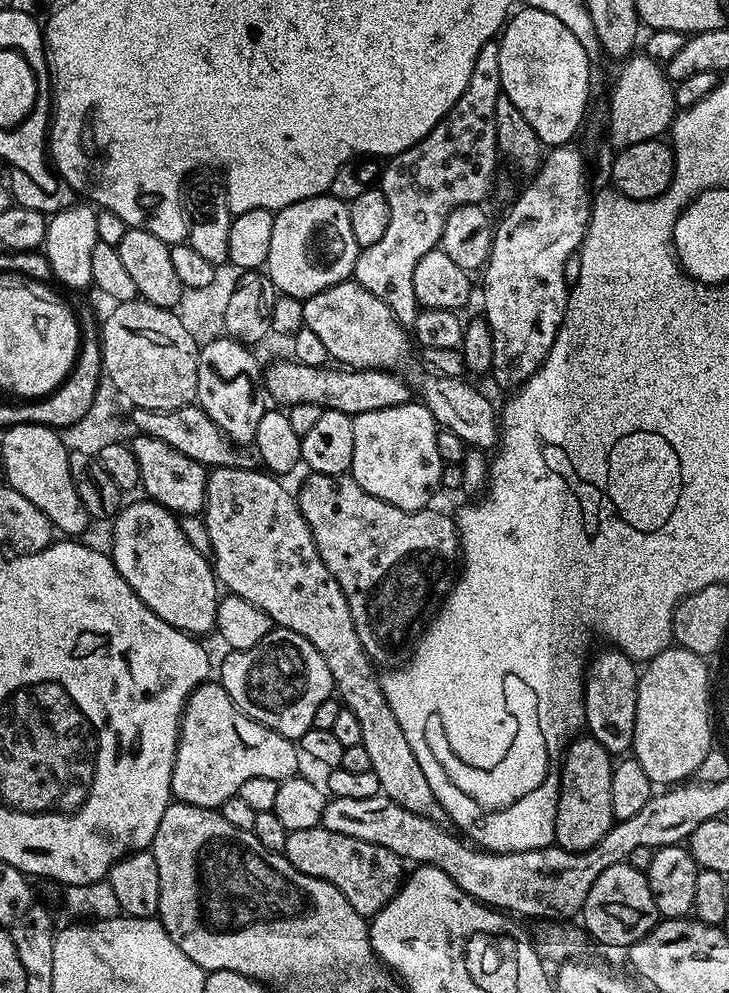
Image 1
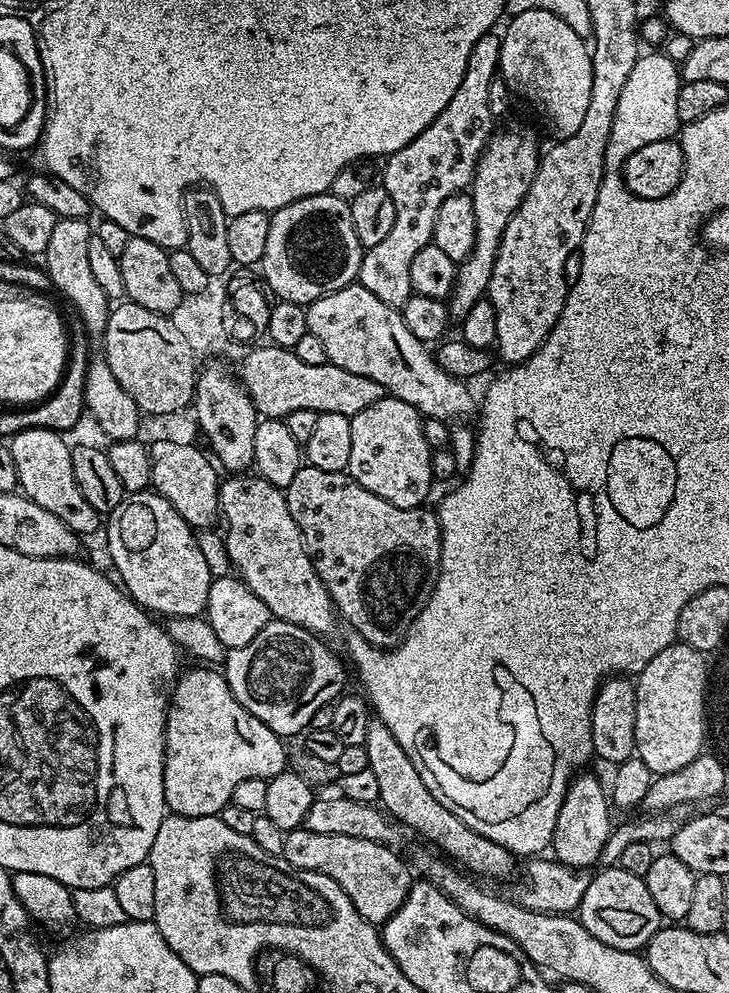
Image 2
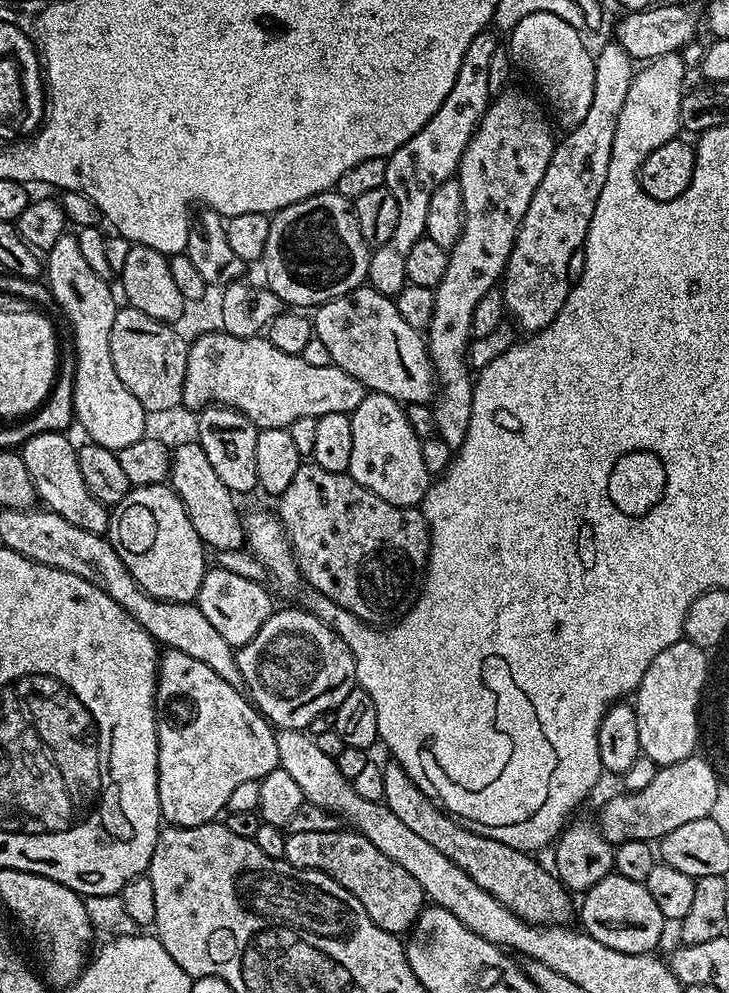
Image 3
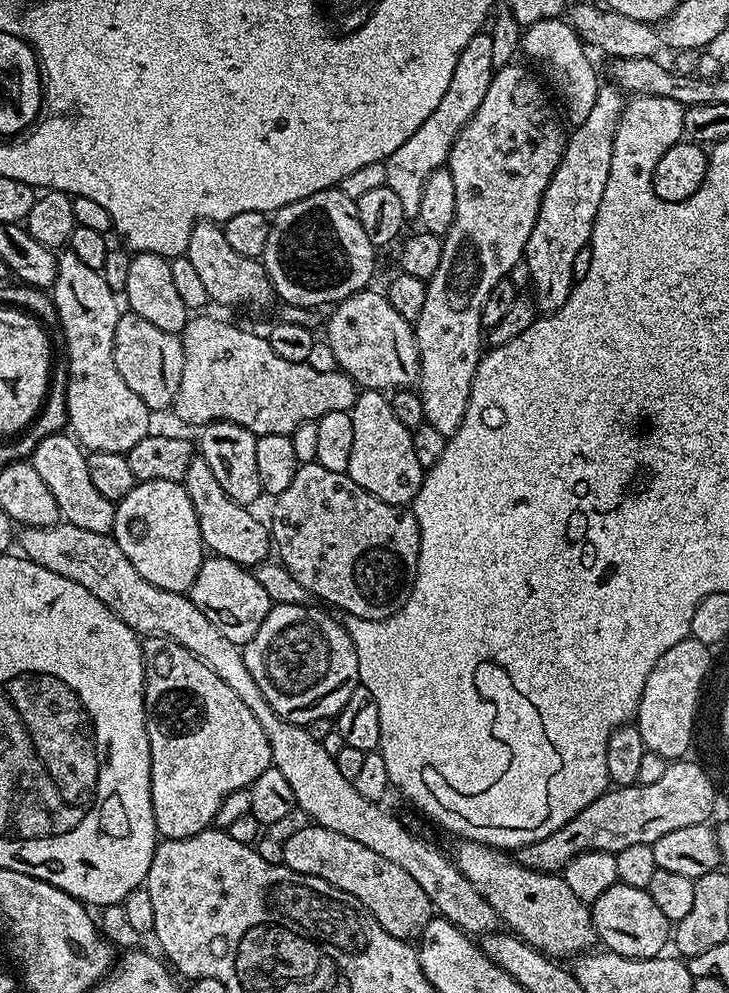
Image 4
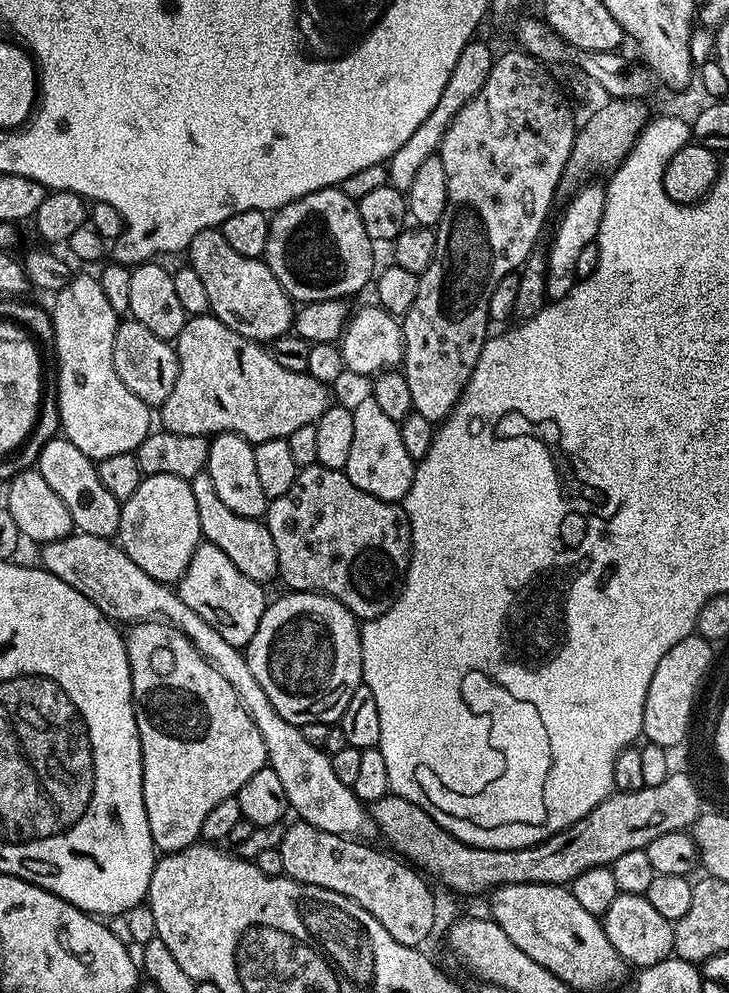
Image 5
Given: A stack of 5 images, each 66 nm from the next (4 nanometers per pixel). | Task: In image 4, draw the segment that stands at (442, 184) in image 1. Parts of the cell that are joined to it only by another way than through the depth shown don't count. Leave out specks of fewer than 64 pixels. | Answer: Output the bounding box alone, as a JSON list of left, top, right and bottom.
[384,30,496,217]

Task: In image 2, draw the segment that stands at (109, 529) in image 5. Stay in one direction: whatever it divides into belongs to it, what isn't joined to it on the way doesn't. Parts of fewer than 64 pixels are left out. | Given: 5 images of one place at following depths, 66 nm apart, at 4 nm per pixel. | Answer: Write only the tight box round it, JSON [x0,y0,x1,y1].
[7,428,102,538]

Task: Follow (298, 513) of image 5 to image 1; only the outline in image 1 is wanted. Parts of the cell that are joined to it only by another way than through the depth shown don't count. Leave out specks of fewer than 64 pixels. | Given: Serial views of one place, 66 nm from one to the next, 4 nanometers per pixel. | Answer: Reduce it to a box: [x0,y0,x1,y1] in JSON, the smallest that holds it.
[295,471,460,665]

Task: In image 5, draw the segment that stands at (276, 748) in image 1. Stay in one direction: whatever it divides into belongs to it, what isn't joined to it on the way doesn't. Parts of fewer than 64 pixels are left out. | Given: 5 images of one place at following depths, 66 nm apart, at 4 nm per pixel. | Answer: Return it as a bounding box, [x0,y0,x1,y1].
[124,620,266,853]

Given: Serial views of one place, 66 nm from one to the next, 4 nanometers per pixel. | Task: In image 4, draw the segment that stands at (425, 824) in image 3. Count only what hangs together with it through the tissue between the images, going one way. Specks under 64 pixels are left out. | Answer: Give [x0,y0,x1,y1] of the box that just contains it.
[450,838,597,958]

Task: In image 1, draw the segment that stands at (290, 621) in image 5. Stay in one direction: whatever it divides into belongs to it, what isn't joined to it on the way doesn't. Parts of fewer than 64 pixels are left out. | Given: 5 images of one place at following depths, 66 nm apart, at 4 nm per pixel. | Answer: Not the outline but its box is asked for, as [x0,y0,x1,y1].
[218,626,333,742]

